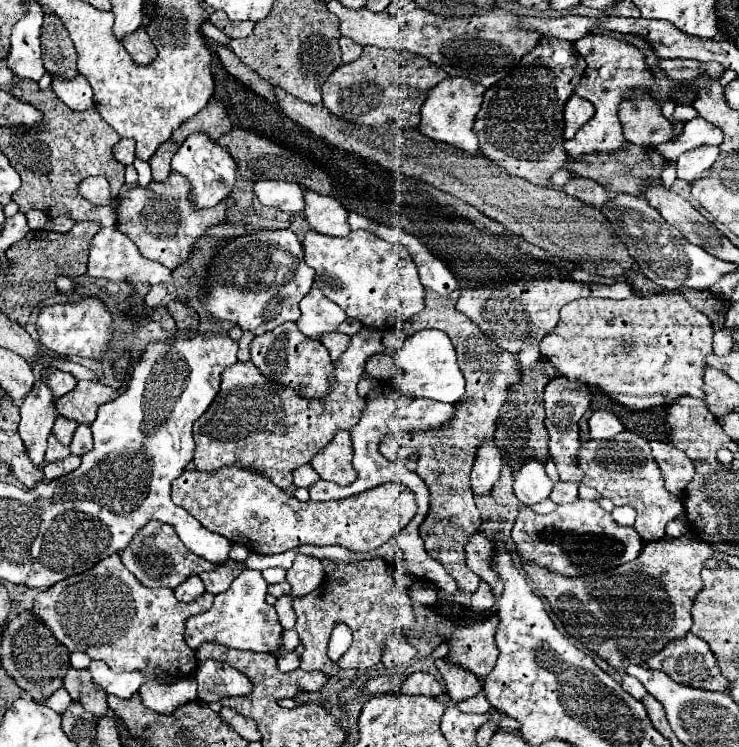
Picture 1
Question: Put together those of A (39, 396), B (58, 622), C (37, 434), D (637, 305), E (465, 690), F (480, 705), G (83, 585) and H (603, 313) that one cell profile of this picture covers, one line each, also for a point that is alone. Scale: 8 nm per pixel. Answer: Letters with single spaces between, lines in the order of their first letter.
A C
B G
D H
E
F

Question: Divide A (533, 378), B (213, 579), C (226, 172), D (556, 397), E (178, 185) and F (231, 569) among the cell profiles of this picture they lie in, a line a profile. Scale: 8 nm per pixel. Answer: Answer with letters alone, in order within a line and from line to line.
A
B F
C
D
E

